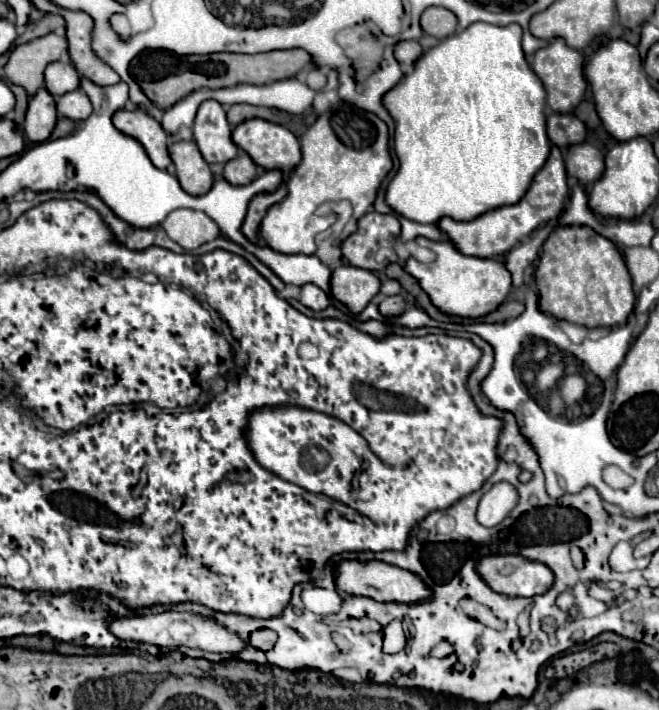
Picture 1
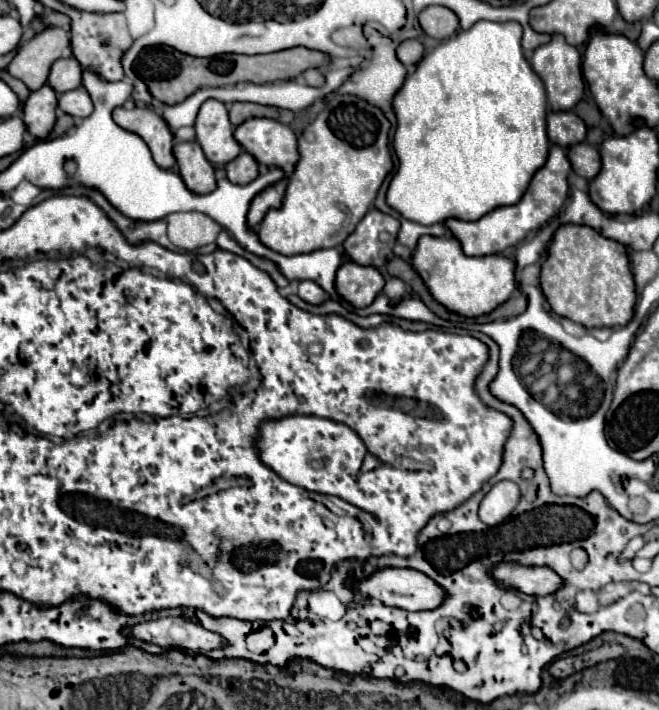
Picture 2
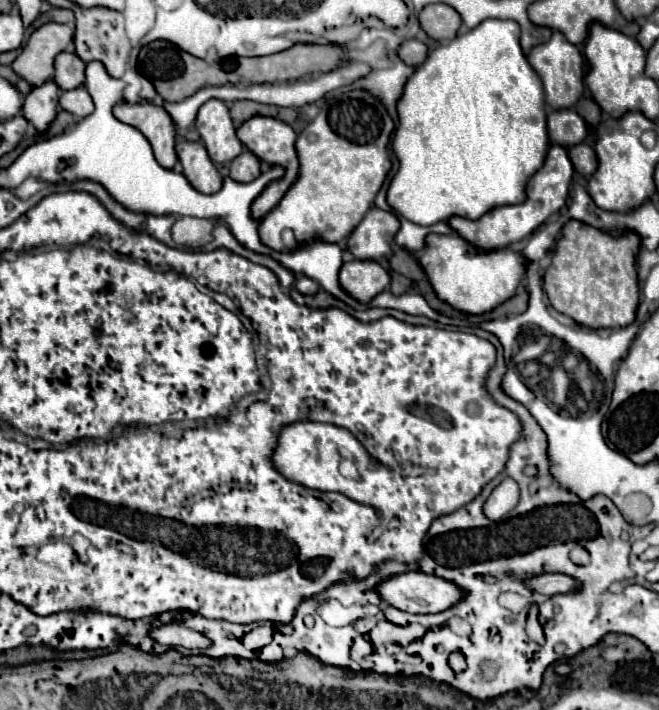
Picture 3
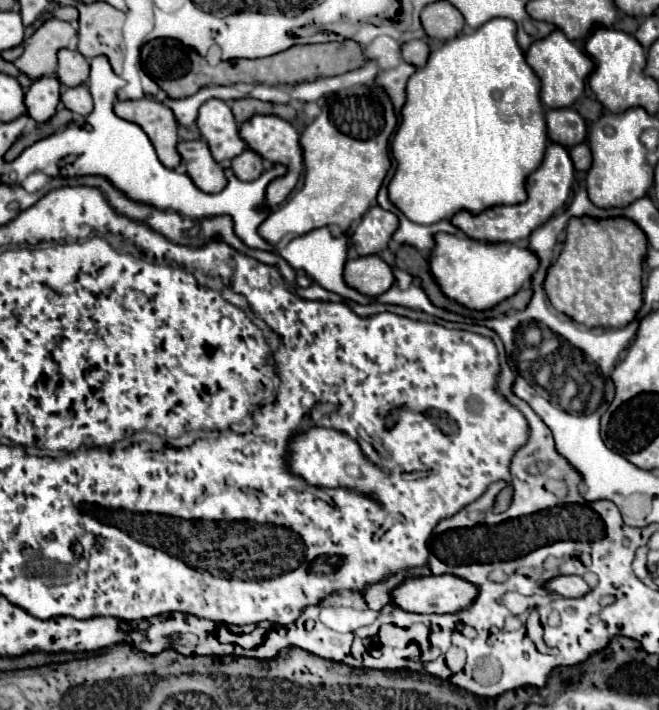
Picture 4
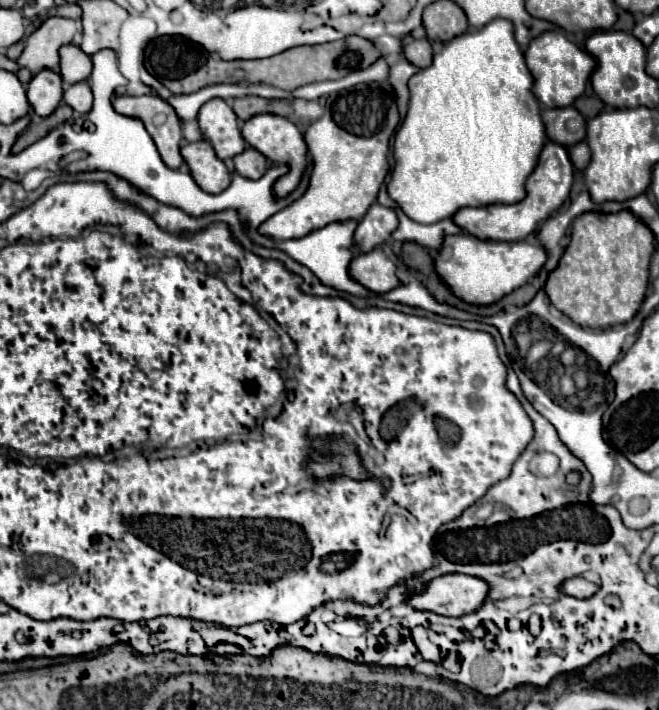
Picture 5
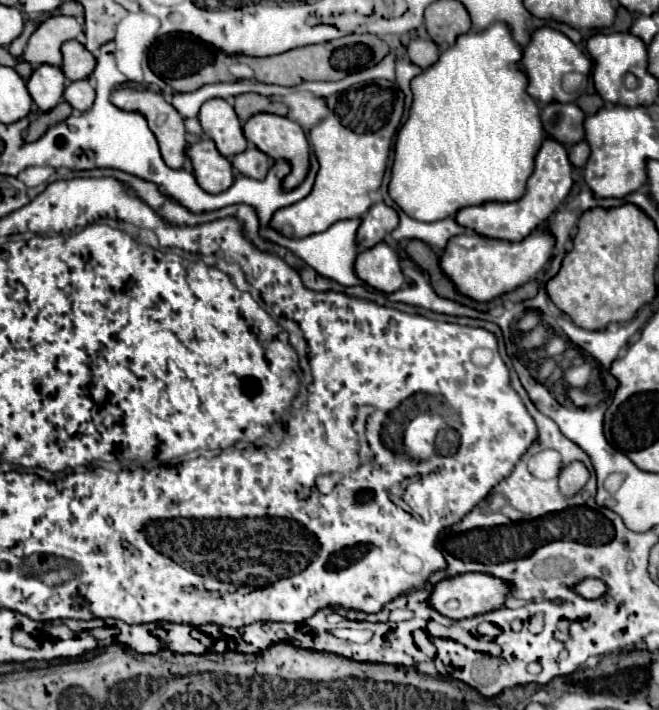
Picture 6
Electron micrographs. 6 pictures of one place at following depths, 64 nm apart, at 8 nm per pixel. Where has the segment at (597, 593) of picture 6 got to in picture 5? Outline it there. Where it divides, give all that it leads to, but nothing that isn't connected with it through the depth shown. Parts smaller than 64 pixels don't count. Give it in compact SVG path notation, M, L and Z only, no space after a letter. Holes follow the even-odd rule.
M574 576L574 578L564 580L560 584L560 590L564 594L568 594L568 596L574 596L574 598L590 598L598 590L598 586L588 582L588 580L584 580L582 576Z

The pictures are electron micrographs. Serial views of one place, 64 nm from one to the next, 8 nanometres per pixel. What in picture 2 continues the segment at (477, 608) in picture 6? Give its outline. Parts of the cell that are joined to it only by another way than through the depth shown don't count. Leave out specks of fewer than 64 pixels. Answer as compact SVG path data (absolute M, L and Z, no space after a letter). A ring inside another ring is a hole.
M380 568L364 580L348 578L348 586L364 598L370 596L386 606L396 606L396 608L404 608L404 610L434 610L444 600L444 590L436 582L432 582L422 572L410 570L410 568Z

